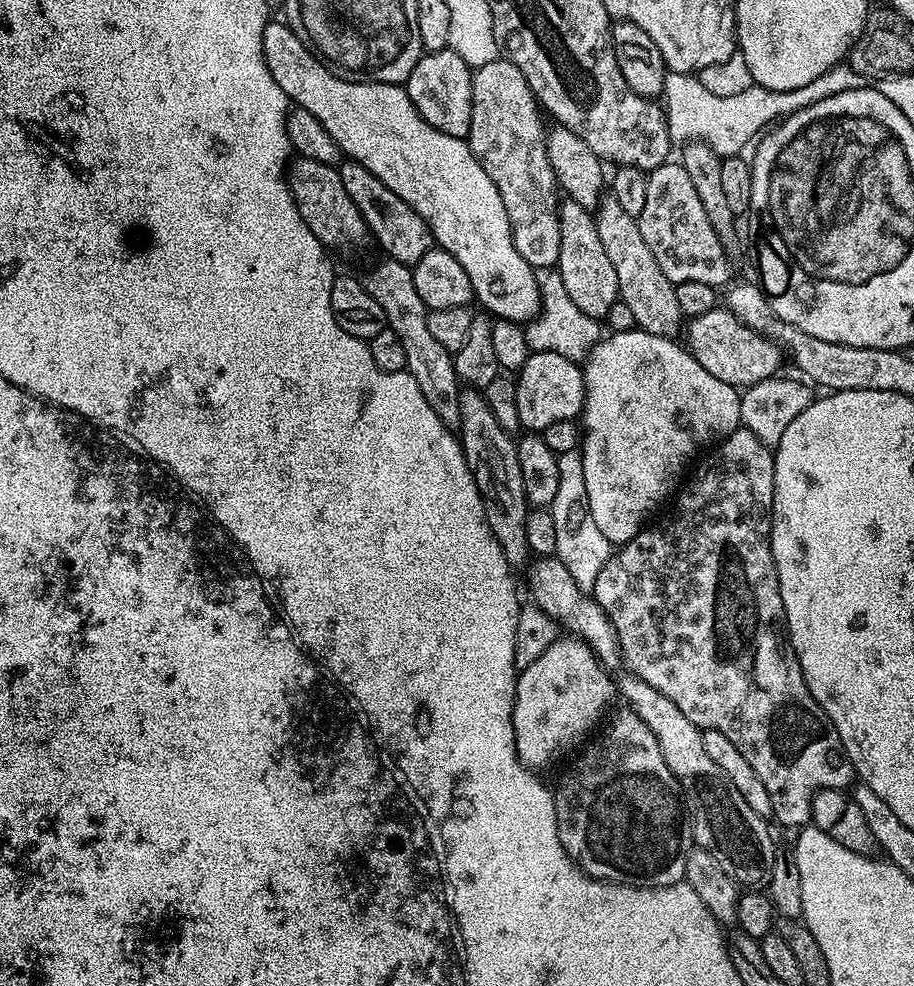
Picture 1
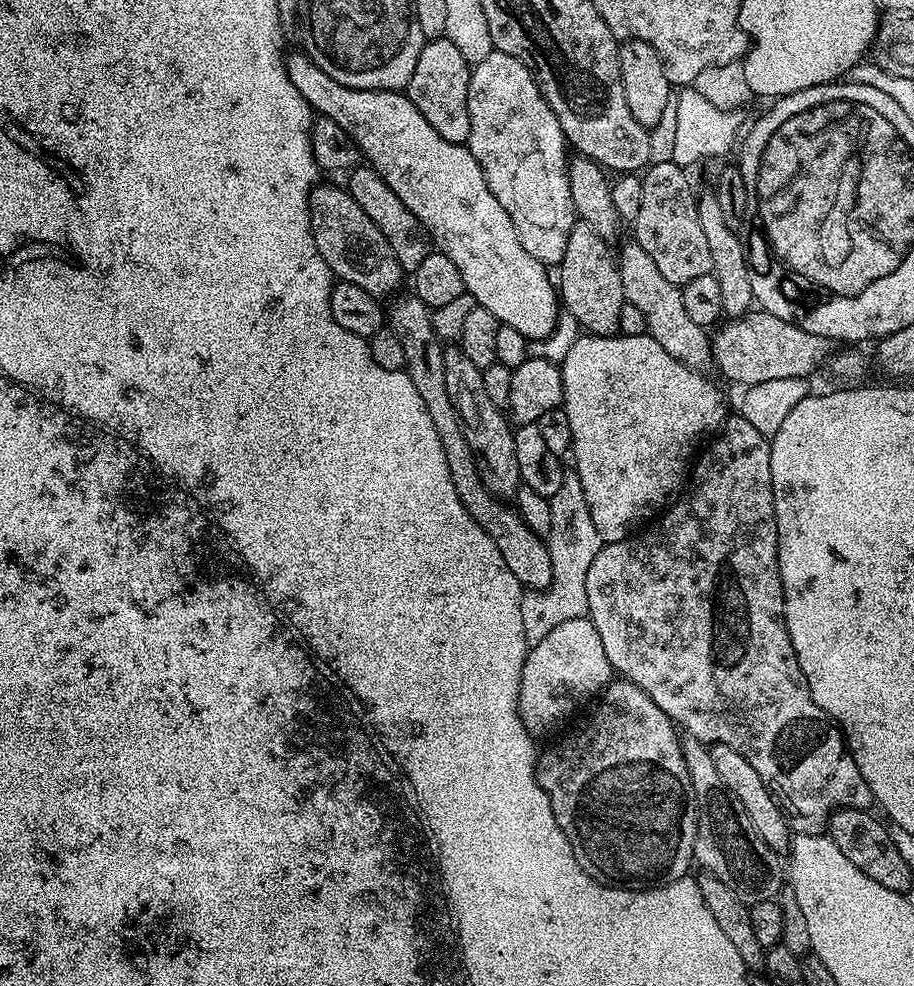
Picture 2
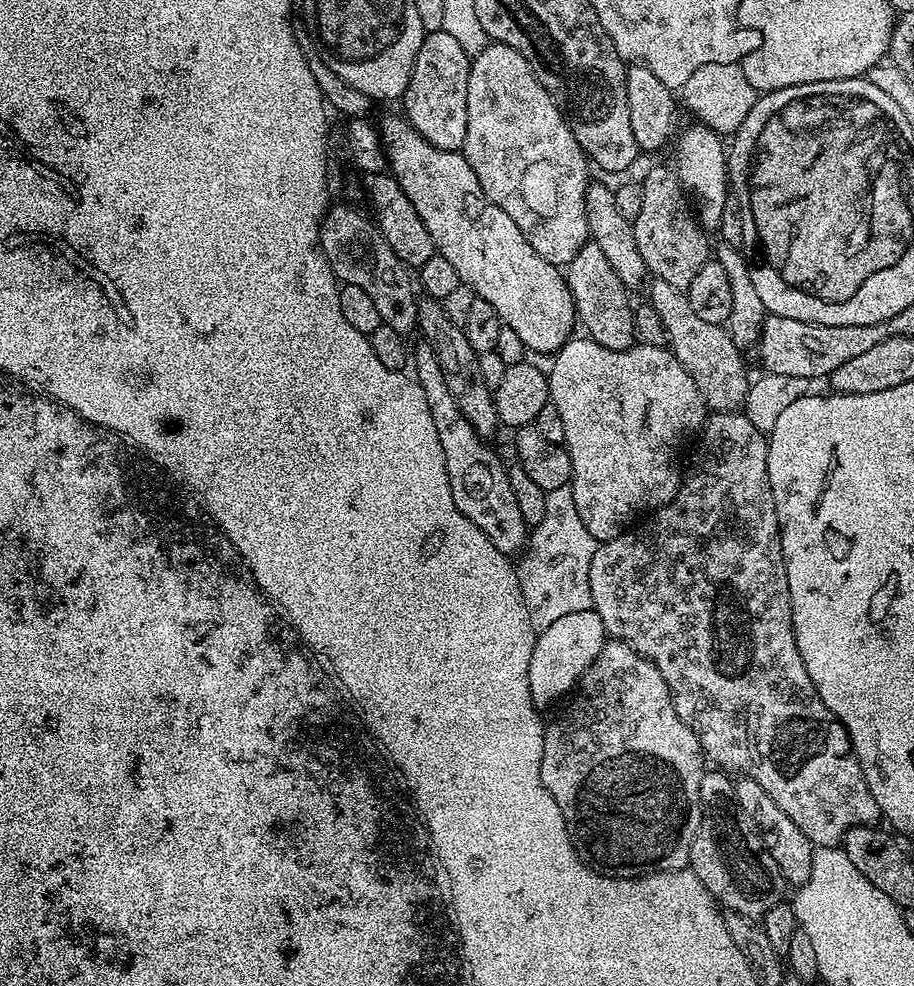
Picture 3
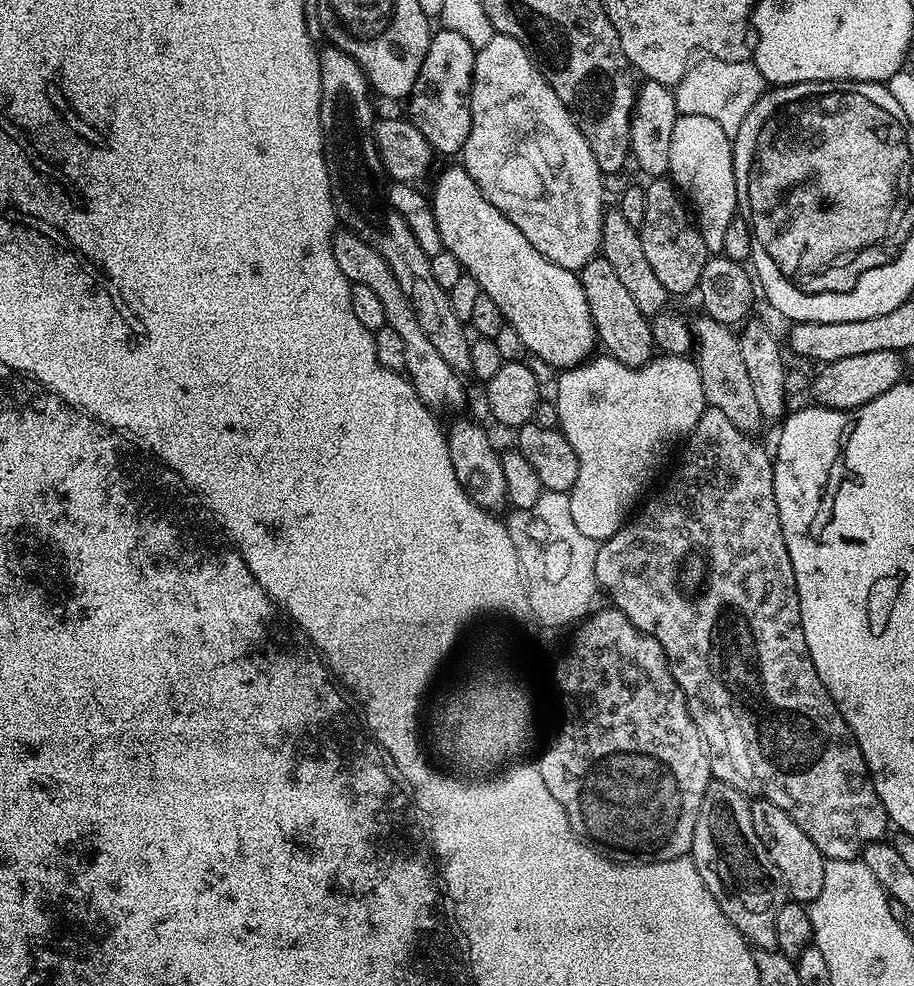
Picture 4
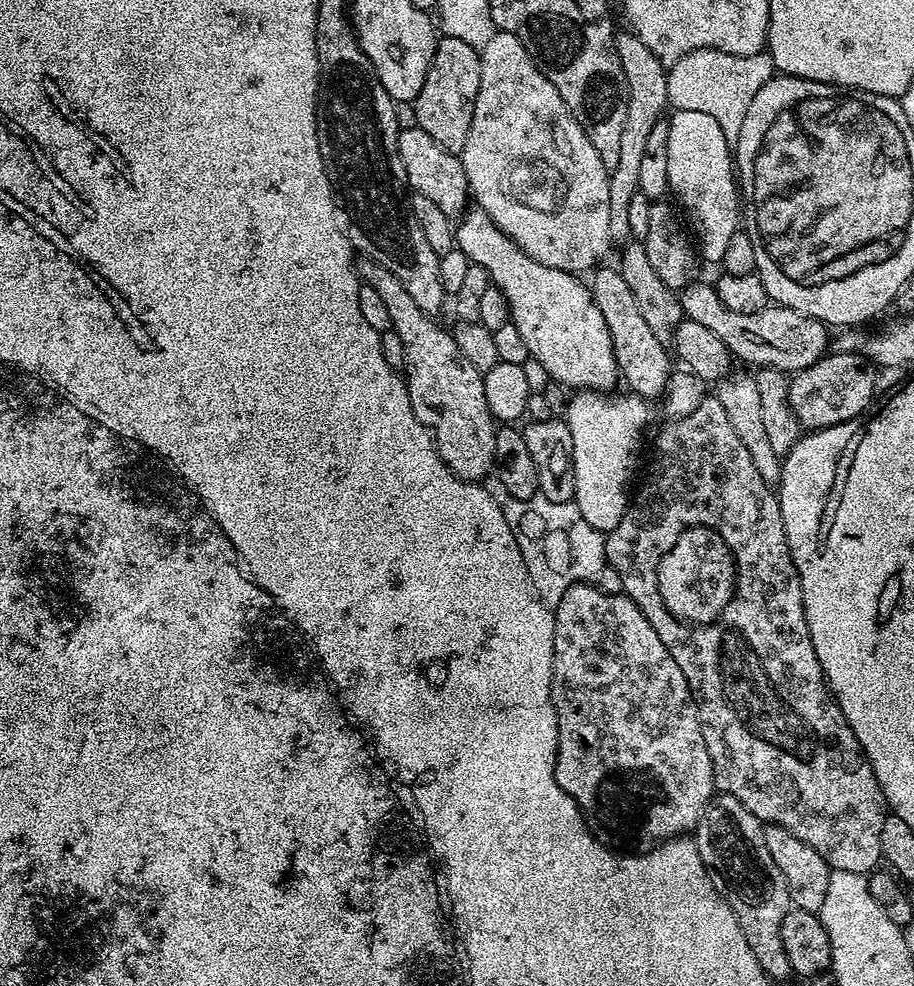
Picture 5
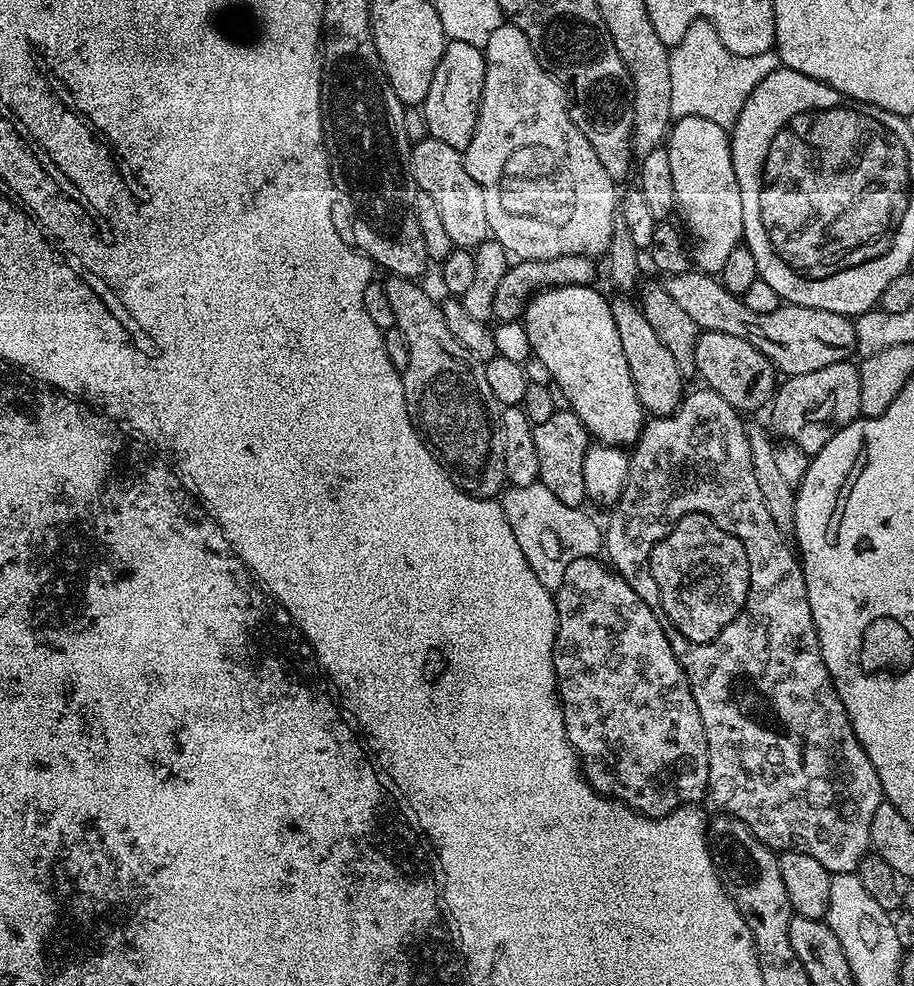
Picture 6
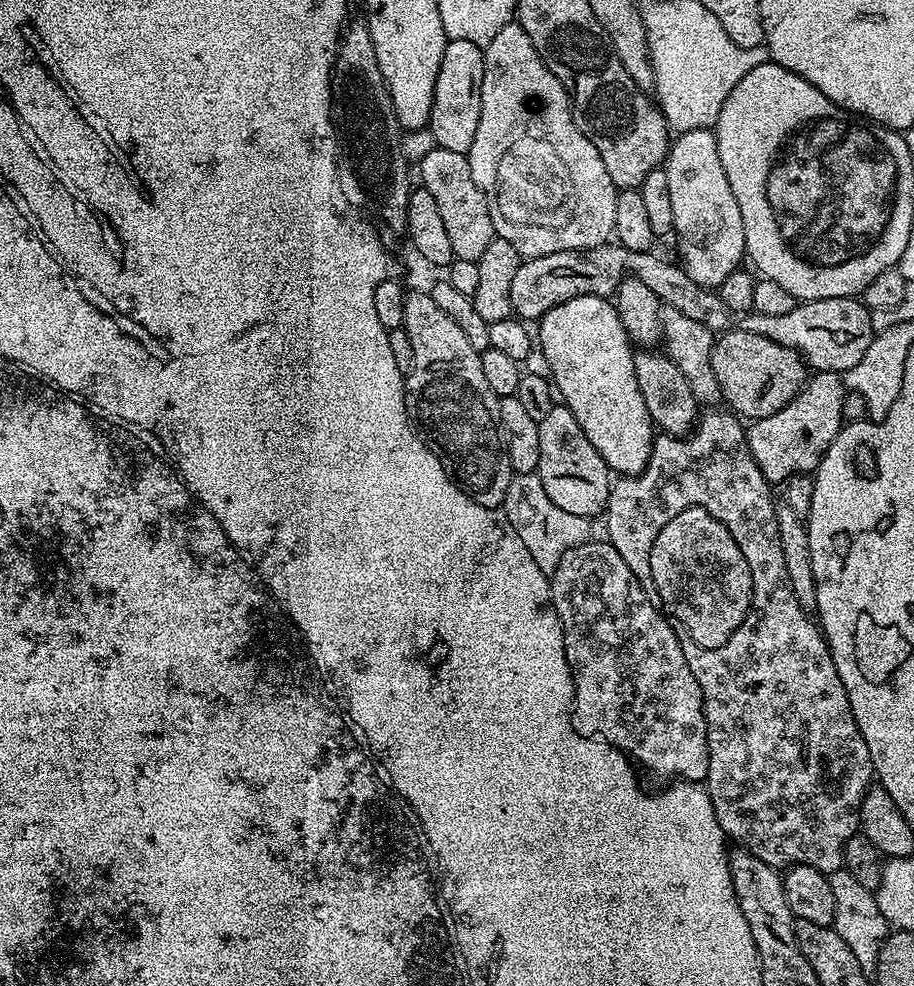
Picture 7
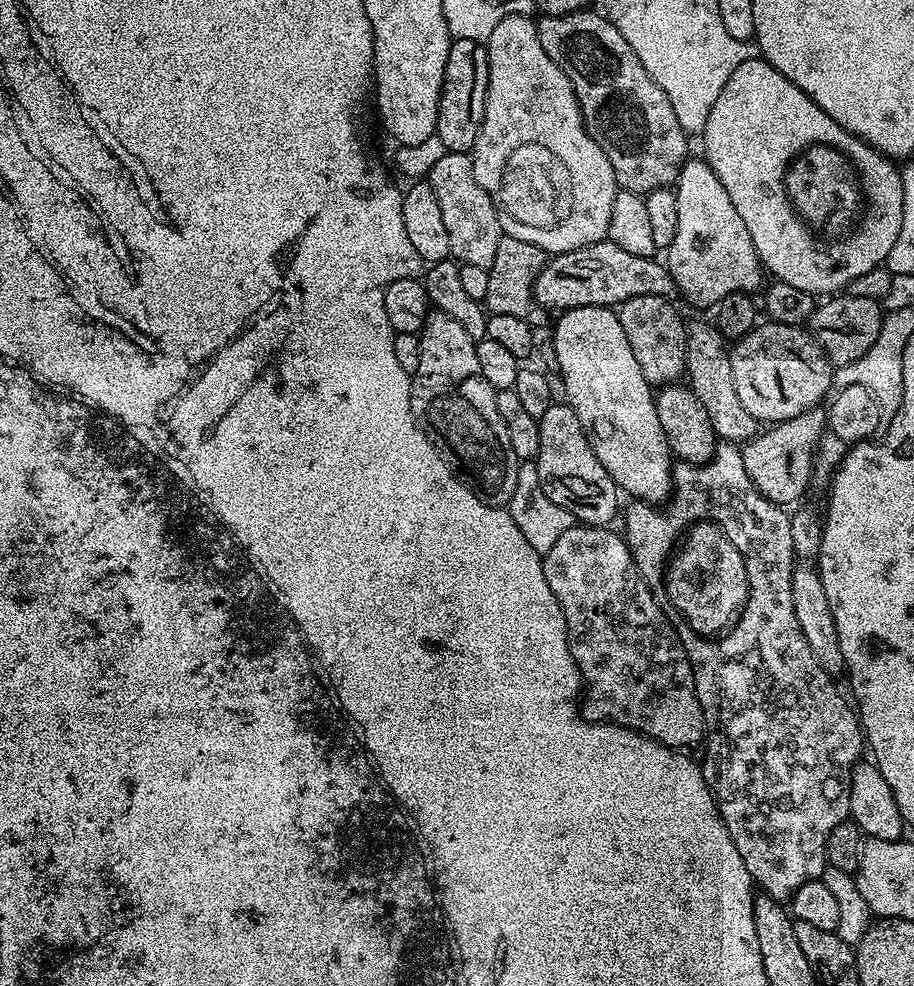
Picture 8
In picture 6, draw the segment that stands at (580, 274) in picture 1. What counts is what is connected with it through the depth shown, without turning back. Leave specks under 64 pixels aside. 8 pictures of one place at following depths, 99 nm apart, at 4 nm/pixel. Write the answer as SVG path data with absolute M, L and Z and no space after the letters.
M616 298L611 301L614 326L618 326L618 338L622 338L622 350L626 354L626 366L630 366L630 378L638 394L640 404L649 417L668 416L686 395L686 378L678 370L678 362L670 350L662 346L662 338L654 334L654 326L646 322L639 303L632 298Z

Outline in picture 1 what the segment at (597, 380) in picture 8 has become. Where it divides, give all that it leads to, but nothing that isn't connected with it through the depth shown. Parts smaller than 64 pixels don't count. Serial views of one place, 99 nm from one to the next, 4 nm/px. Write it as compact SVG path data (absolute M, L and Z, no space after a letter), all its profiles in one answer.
M269 22L265 26L262 50L266 66L270 74L274 74L274 82L282 86L289 101L297 108L310 110L310 114L318 118L326 134L334 138L347 159L363 164L370 174L374 174L374 178L378 178L378 182L390 186L390 190L394 190L394 194L398 194L406 206L410 206L424 219L432 232L433 241L454 254L462 270L466 270L472 295L478 304L480 300L485 313L501 320L535 320L540 313L540 280L526 258L518 254L502 194L498 194L498 186L494 186L490 174L486 174L486 170L473 156L467 139L434 130L434 126L430 126L430 122L418 114L414 102L410 102L407 87L398 84L356 84L353 80L338 78L317 56L306 50L287 23L279 23Z

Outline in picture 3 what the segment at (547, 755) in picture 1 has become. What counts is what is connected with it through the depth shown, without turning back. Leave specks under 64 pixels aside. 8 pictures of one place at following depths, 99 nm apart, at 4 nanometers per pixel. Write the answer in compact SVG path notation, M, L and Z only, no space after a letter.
M593 607L578 610L574 614L565 614L564 617L557 618L552 625L539 629L534 650L530 654L528 675L533 704L543 706L552 704L555 700L563 701L579 685L581 678L594 662L594 658L598 658L605 643L604 623L602 618L598 618Z

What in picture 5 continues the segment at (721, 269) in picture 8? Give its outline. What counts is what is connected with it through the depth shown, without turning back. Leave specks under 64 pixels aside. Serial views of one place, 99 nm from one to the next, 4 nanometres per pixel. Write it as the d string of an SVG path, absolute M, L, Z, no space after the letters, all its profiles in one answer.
M682 110L673 111L671 115L668 120L668 186L671 195L680 199L679 207L686 216L688 211L690 224L692 219L691 227L698 241L699 255L705 261L719 262L722 254L726 254L730 238L734 238L742 224L742 197L734 171L734 152L726 142L726 134L722 134L722 126L718 126L710 114Z

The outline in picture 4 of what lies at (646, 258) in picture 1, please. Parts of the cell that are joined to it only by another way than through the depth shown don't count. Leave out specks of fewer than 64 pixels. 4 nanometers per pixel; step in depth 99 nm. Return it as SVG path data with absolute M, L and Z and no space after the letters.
M703 314L697 315L690 327L694 337L694 359L696 369L702 378L702 390L707 407L722 410L738 430L756 434L760 424L765 423L763 414L758 410L758 401L750 383L746 362L742 362L742 350L737 333L727 324L719 324Z

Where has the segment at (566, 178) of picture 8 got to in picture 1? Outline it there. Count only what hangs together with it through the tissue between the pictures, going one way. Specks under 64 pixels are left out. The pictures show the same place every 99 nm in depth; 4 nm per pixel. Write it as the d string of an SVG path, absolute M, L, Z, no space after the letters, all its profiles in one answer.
M498 58L473 71L472 117L466 137L468 145L472 147L473 156L486 170L486 174L490 174L494 186L498 186L498 194L502 194L502 203L506 205L506 214L510 218L510 230L518 254L522 254L522 258L526 258L526 262L534 270L552 270L558 262L562 234L558 234L558 185L546 158L546 124L540 121L540 116L542 117L542 109L536 95L530 90L522 70L518 70L518 66L514 66L511 60Z

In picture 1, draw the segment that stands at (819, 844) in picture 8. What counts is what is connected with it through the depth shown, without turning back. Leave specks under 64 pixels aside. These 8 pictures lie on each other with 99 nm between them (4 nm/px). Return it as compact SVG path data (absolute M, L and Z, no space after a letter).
M741 426L734 434L719 441L708 454L709 456L697 466L692 481L684 488L684 493L680 497L679 495L675 497L675 500L677 499L676 509L661 524L656 524L653 528L651 526L641 528L630 542L619 545L613 551L611 558L606 562L606 566L602 566L594 582L591 595L596 604L602 606L602 610L614 626L620 643L620 654L626 668L628 664L627 671L642 682L654 686L658 694L666 694L666 698L670 698L670 702L674 702L674 706L678 706L678 710L682 710L682 714L686 714L686 718L690 718L690 722L694 722L697 728L701 730L713 728L726 734L726 738L730 738L730 742L738 746L742 758L746 758L746 762L754 766L754 774L762 778L762 786L766 786L766 794L770 794L770 806L774 820L792 828L791 830L796 830L811 821L812 799L816 792L821 792L824 788L844 790L847 789L848 783L849 785L853 783L852 764L844 755L838 734L832 723L828 721L827 714L816 705L816 699L810 694L796 657L796 651L786 639L782 594L772 557L773 449L767 448L761 440L754 438L754 434L750 434L748 428Z

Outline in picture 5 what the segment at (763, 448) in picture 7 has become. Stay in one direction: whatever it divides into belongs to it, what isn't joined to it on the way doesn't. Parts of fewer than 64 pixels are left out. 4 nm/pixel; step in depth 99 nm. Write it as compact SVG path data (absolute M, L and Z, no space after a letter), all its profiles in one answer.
M833 351L814 362L814 366L795 373L789 379L788 397L801 429L815 430L845 424L846 421L867 413L876 388L878 389L877 369L865 356L858 352Z

